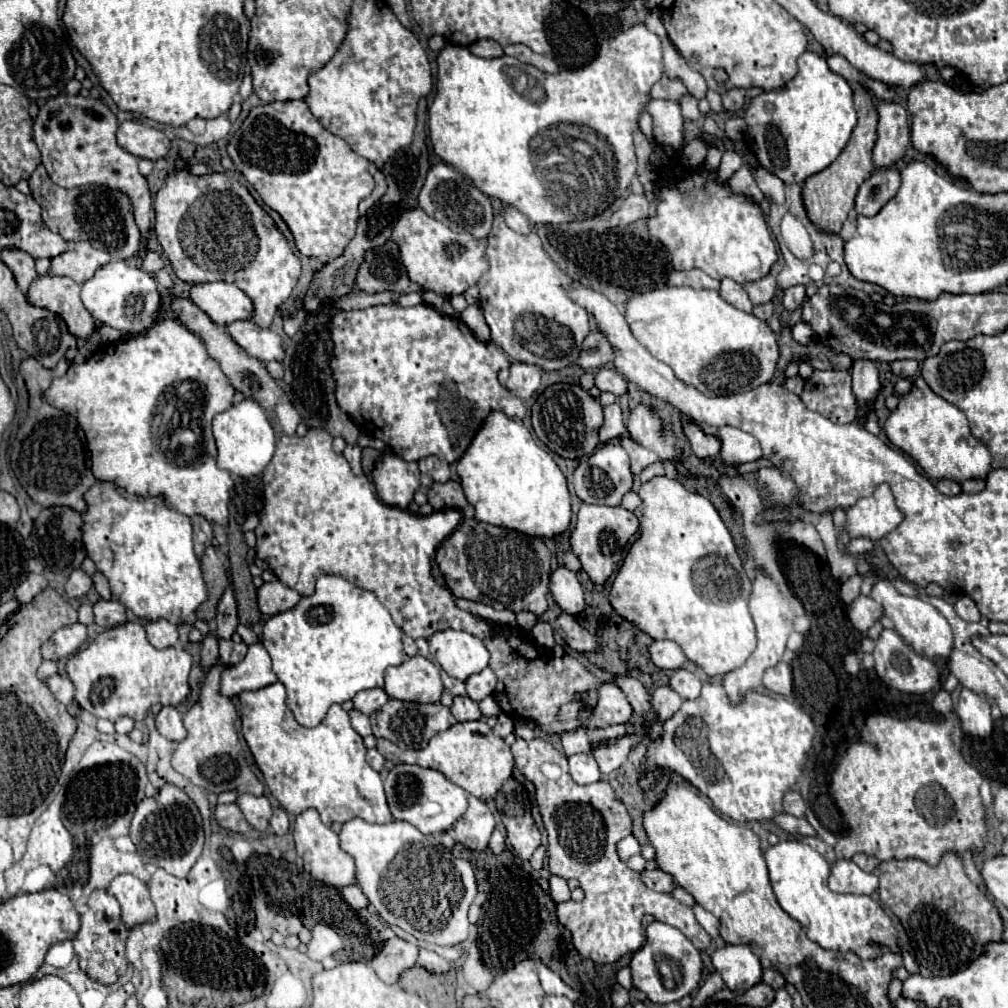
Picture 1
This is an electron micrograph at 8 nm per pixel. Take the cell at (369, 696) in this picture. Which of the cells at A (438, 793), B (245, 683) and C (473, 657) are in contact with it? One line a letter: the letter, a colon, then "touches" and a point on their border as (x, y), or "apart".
A: apart
B: apart
C: apart

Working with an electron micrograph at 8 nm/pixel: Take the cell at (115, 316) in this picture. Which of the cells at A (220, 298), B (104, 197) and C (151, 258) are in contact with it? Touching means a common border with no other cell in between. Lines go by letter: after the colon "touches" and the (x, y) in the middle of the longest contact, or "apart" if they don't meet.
A: apart
B: touches (122, 259)
C: touches (146, 271)

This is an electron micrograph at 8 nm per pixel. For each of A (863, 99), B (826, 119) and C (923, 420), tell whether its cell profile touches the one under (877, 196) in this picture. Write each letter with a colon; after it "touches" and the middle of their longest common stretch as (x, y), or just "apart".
A: touches (859, 186)
B: apart
C: apart

